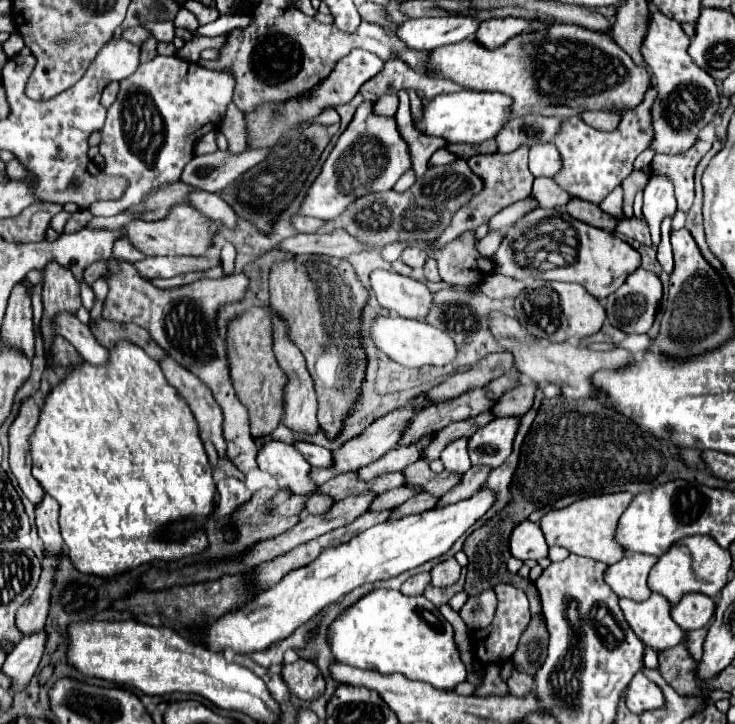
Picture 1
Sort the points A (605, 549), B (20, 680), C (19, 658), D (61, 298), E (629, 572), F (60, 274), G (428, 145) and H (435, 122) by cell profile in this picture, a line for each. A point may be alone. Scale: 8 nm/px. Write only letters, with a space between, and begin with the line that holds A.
A
B C
D F
E
G
H

